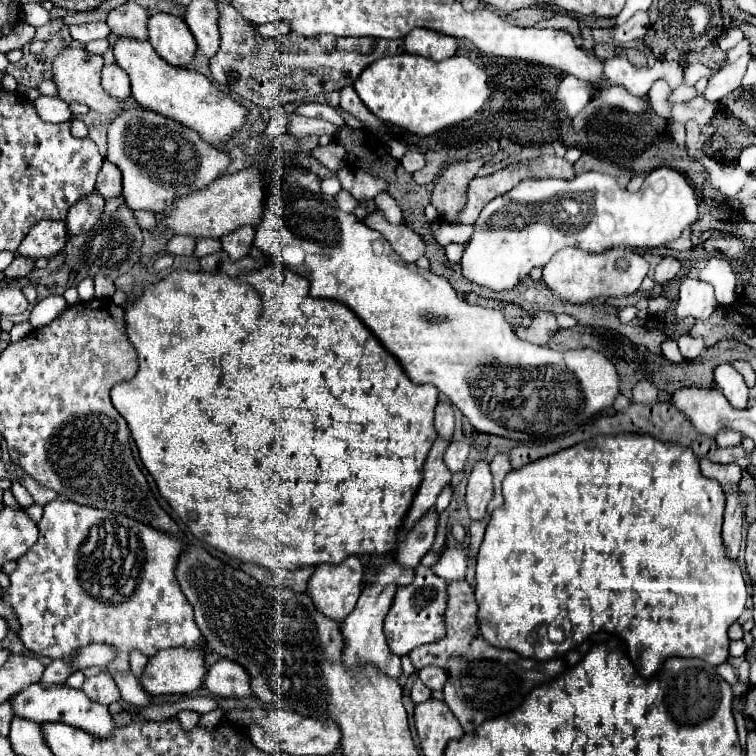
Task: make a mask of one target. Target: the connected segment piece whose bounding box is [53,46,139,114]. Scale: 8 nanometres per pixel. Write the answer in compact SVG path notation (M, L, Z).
M65 48L61 50L55 60L53 60L53 82L57 86L57 96L61 100L65 100L67 104L71 102L79 102L79 104L87 104L91 110L101 112L101 114L109 114L115 110L129 110L129 108L139 108L139 104L135 104L135 100L113 100L105 94L105 90L101 88L101 68L103 68L103 58L97 54L89 54L85 48Z

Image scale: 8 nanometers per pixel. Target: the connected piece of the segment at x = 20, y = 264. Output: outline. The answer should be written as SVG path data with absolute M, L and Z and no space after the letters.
M15 256L15 260L3 270L3 274L5 274L5 278L23 278L33 270L33 264L35 264L35 260L31 260L31 258Z

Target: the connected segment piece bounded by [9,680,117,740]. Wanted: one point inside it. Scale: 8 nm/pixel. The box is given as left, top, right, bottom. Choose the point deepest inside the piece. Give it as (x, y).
(57, 703)

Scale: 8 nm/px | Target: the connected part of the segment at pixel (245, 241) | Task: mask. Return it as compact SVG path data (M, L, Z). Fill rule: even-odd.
M241 226L221 238L221 248L229 254L231 260L239 260L239 258L247 256L247 252L253 244L253 234L255 234L253 226Z

